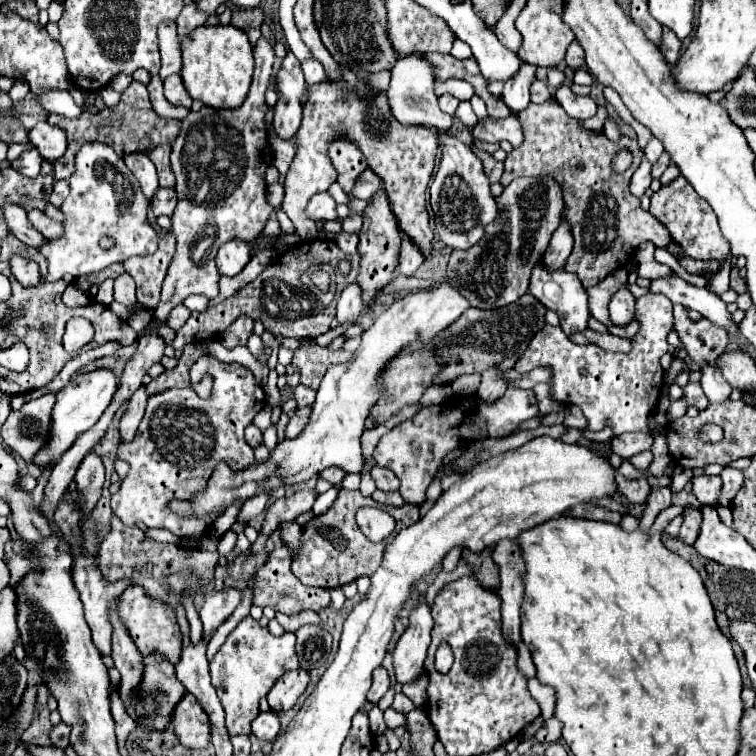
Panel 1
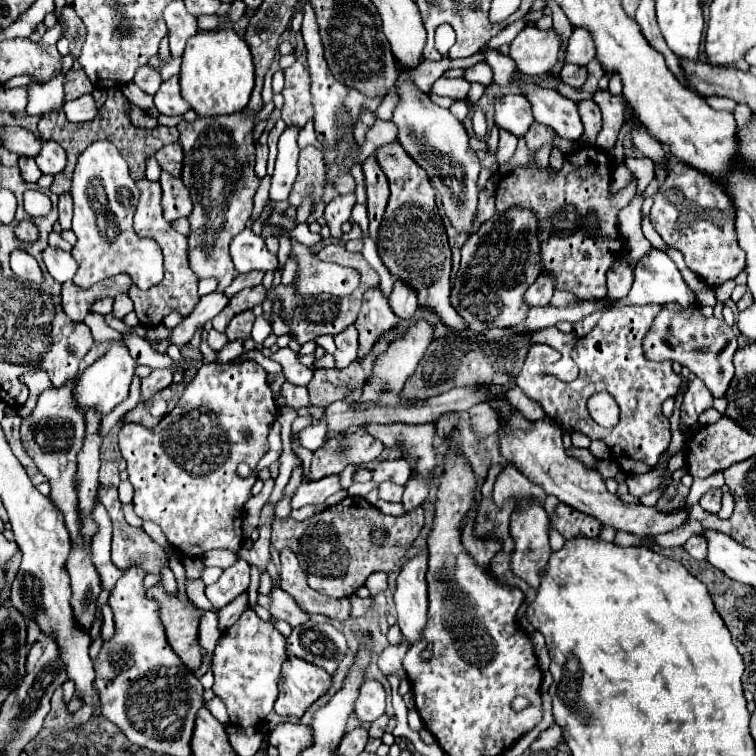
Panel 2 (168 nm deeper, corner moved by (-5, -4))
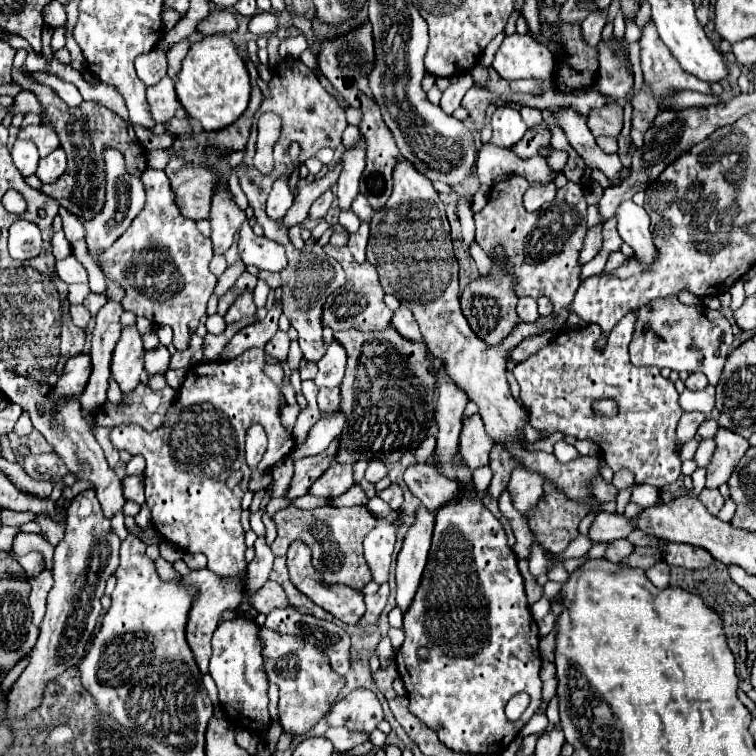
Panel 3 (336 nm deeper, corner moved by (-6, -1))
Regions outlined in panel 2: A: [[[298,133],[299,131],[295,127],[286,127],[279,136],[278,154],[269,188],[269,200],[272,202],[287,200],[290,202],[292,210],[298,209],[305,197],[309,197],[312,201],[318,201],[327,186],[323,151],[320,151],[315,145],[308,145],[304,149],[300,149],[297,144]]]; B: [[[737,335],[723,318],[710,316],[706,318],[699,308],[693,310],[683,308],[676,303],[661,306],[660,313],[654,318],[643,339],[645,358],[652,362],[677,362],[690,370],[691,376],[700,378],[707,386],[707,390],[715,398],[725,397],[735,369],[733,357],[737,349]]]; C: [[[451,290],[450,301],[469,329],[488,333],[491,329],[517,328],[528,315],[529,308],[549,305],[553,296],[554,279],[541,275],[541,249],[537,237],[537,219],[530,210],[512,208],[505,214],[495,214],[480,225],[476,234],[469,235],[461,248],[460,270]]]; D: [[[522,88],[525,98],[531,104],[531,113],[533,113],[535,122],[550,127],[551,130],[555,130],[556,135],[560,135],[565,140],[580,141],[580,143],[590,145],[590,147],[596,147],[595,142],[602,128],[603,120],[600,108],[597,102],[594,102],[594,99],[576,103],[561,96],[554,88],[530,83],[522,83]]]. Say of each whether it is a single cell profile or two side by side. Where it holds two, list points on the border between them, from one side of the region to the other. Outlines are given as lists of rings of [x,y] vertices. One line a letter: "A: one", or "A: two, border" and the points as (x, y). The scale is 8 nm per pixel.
A: two, border (300, 149), (296, 163), (296, 178), (287, 199)
B: one
C: two, border (540, 274), (525, 290), (523, 298), (529, 307)
D: two, border (577, 103), (577, 111), (583, 125), (580, 140)

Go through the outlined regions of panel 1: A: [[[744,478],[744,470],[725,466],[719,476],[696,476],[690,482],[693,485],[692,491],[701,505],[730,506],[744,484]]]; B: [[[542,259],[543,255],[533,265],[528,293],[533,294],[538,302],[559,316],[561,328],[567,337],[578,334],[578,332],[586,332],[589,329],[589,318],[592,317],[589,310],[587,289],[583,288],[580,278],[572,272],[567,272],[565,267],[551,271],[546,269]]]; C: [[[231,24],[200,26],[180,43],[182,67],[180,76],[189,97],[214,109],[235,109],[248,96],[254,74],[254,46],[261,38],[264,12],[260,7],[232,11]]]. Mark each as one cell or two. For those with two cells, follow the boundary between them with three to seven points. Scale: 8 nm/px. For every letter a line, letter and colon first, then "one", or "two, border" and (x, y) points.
A: two, border (720, 474), (722, 489), (716, 504)
B: one
C: two, border (231, 25), (242, 29), (253, 46)

